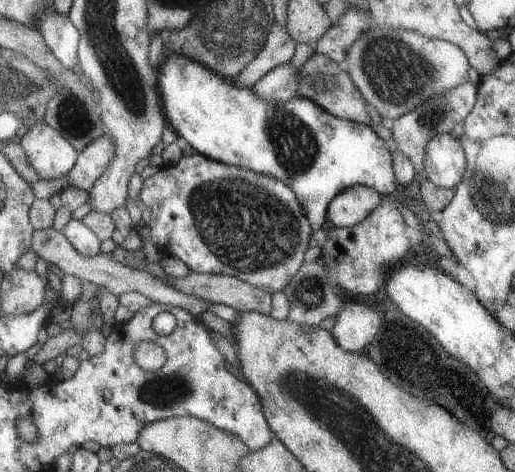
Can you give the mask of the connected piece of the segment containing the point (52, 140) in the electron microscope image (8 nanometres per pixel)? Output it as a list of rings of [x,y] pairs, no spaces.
[[[47,122],[32,126],[20,141],[27,149],[33,166],[47,180],[70,173],[81,153],[59,130]]]

